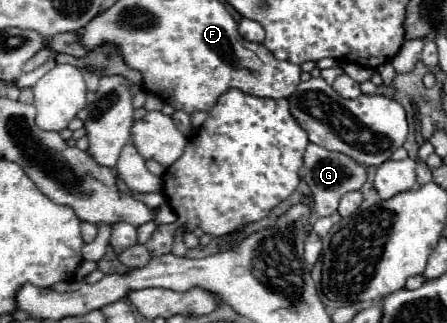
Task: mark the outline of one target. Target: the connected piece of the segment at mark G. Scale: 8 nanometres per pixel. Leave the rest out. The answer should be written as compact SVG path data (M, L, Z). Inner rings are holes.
M310 143L306 147L306 153L304 153L302 177L304 177L306 185L310 187L310 195L312 195L312 201L314 201L314 213L318 217L324 217L324 215L336 213L340 197L344 193L356 191L366 183L366 167L362 167L362 163L358 163L356 159L350 159L348 155L328 151L328 149L320 147L320 145Z

